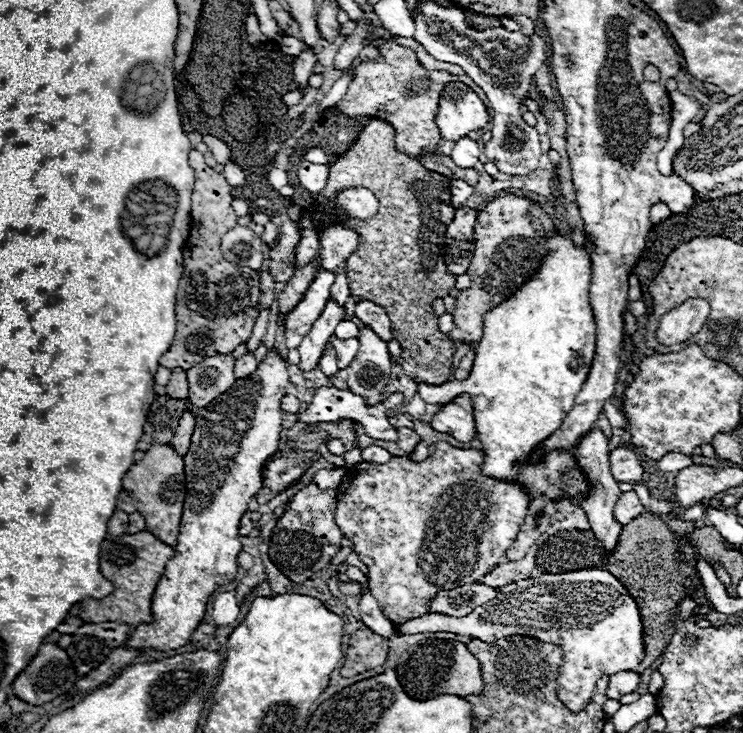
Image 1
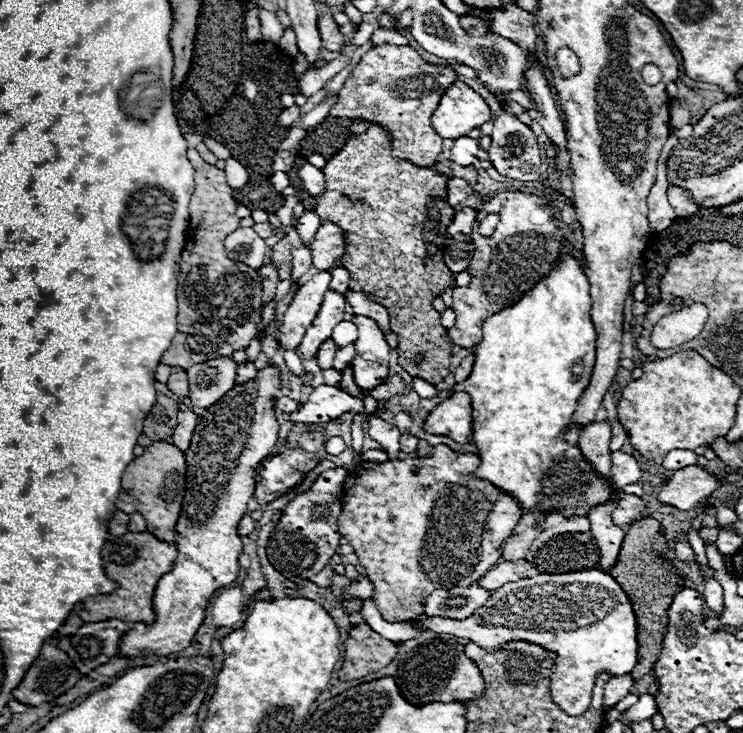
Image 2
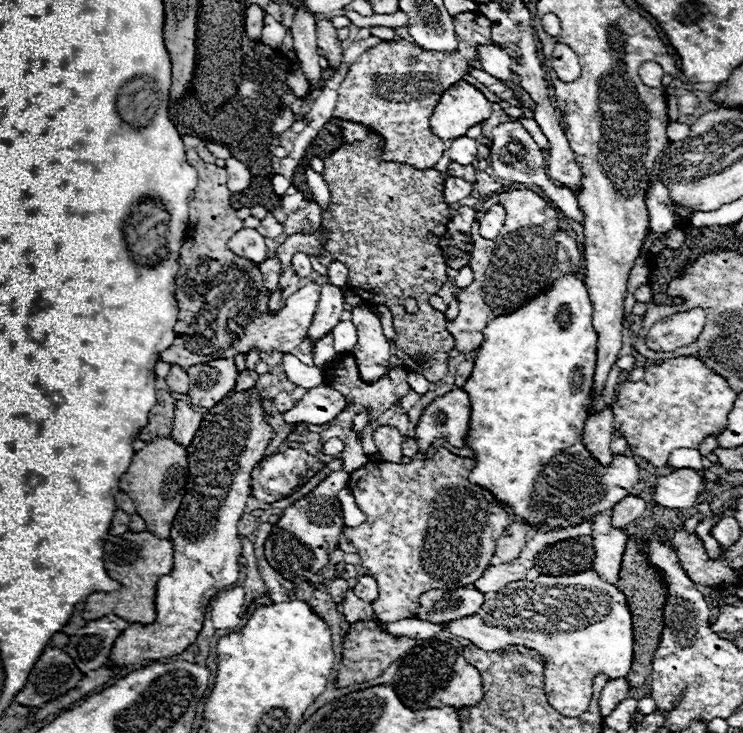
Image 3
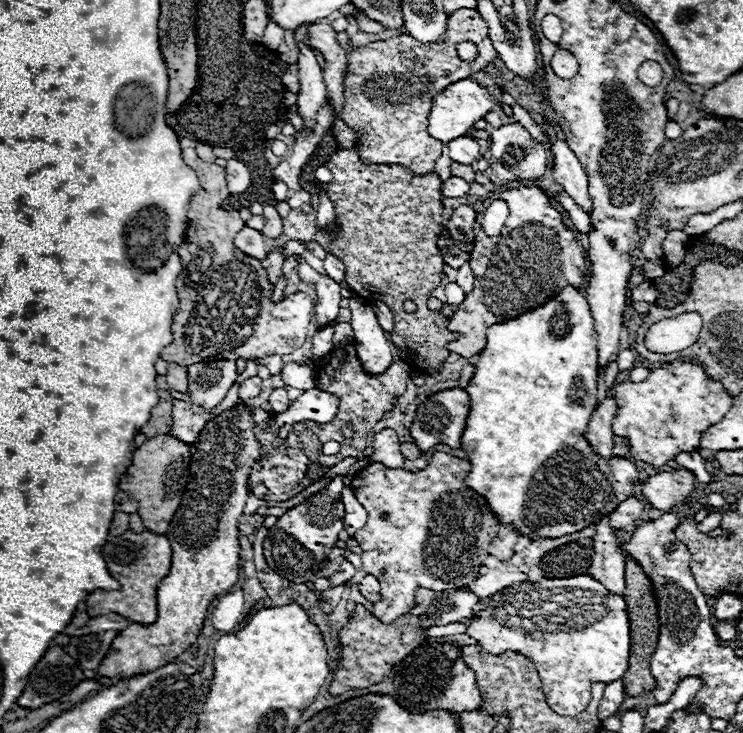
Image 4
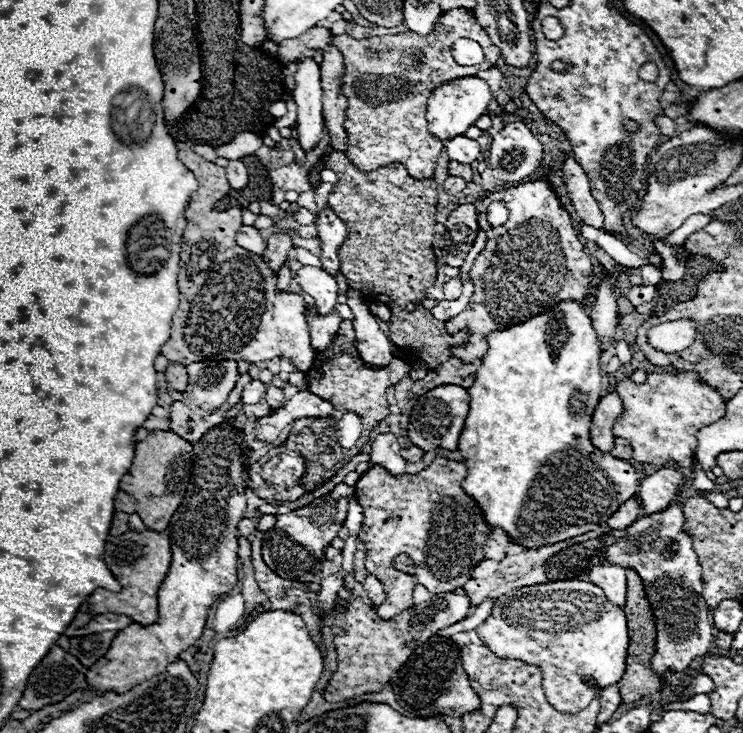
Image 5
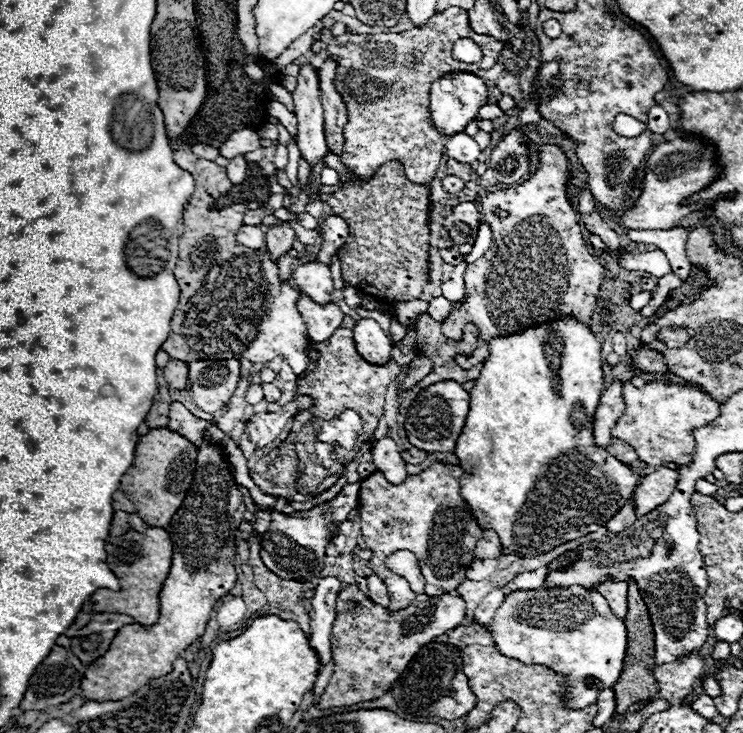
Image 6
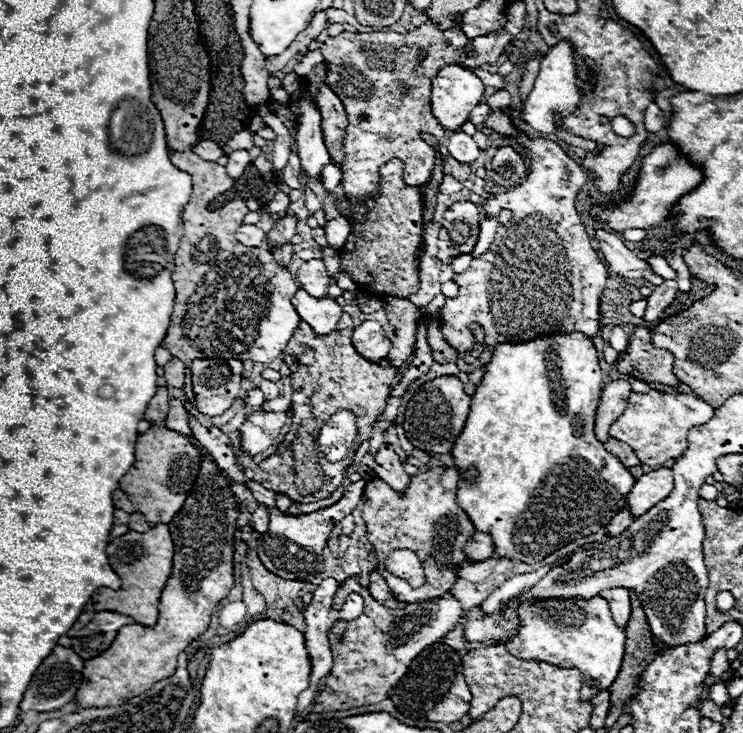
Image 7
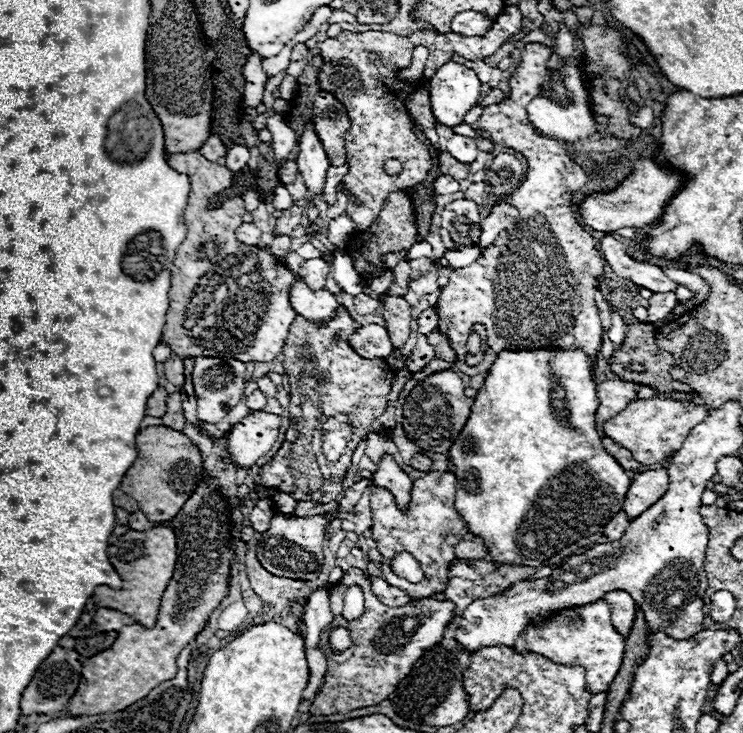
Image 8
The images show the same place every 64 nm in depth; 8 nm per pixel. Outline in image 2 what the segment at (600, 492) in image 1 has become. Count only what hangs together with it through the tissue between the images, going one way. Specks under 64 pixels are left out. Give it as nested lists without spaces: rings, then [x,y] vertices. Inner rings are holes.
[[[592,422],[588,424],[578,440],[578,448],[582,450],[584,458],[592,462],[594,470],[602,478],[610,478],[610,424],[608,422]],[[612,496],[608,502],[594,506],[588,512],[588,520],[590,520],[590,532],[596,538],[596,544],[600,546],[600,566],[604,572],[610,572],[610,568],[616,564],[622,540],[624,540],[624,530],[620,526],[616,526],[612,522],[612,510],[616,508],[618,498]]]

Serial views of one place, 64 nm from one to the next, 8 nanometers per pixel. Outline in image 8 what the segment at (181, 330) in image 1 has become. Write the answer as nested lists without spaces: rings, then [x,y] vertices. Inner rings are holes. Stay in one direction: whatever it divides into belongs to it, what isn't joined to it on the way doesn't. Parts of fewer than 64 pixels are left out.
[[[198,152],[186,154],[168,154],[168,164],[190,178],[190,198],[184,210],[186,238],[176,250],[176,260],[172,266],[172,290],[170,290],[170,310],[166,314],[166,326],[162,340],[170,346],[174,354],[182,360],[192,356],[214,356],[214,358],[236,358],[240,362],[272,362],[288,338],[290,324],[296,318],[296,312],[290,306],[290,290],[294,284],[294,274],[280,264],[270,252],[244,246],[236,240],[234,232],[242,224],[246,208],[236,208],[236,222],[226,222],[232,214],[220,214],[210,210],[210,198],[232,186],[232,172],[226,166],[206,160]],[[204,274],[220,274],[222,278],[202,278]]]

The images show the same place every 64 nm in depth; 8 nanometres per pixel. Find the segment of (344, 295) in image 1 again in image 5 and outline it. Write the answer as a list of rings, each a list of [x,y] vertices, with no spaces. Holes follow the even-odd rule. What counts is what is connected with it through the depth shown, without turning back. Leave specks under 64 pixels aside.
[[[326,206],[324,210],[320,210],[318,218],[316,218],[316,230],[318,230],[318,238],[322,240],[322,268],[336,276],[340,272],[340,258],[336,254],[338,244],[344,242],[346,236],[346,226],[344,222],[334,214],[334,210],[330,206]]]

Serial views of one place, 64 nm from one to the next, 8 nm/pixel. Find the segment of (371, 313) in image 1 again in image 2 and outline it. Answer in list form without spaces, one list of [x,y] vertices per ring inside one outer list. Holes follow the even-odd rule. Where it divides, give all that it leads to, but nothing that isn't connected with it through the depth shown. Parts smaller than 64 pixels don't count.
[[[348,290],[346,300],[352,304],[354,314],[360,314],[360,316],[366,316],[366,318],[374,318],[376,324],[378,324],[378,328],[380,328],[384,334],[390,330],[388,310],[386,310],[382,304],[376,304],[376,302],[372,302],[370,298],[366,298],[362,292],[352,292],[352,290]]]

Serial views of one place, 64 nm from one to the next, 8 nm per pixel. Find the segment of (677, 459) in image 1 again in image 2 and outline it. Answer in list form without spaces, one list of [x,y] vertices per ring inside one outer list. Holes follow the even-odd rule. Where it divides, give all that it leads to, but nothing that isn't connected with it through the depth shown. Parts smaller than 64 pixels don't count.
[[[672,450],[672,452],[666,454],[662,468],[680,470],[680,468],[686,468],[686,466],[692,466],[692,464],[696,464],[696,454],[692,450]]]

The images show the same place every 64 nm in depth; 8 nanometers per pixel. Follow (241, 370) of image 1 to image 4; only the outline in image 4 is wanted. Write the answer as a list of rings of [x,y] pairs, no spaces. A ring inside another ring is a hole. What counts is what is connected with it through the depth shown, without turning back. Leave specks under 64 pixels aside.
[[[252,376],[252,378],[248,378],[248,380],[244,380],[242,384],[240,384],[240,398],[242,400],[250,400],[250,398],[254,398],[254,396],[258,396],[260,394],[260,386],[262,386],[262,380],[258,378],[258,376]]]

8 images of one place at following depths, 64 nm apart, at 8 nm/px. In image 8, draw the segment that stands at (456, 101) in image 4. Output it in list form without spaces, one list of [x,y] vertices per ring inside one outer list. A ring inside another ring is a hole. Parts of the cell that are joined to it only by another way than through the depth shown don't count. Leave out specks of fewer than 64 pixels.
[[[458,62],[440,66],[428,86],[436,122],[448,128],[462,124],[466,112],[482,100],[480,86],[482,82],[470,68]]]

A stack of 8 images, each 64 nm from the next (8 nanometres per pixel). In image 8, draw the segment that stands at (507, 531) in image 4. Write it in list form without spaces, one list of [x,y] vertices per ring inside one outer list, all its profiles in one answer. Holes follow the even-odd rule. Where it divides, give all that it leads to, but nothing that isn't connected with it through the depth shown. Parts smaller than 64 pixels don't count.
[[[464,534],[462,542],[456,546],[456,558],[476,560],[476,558],[490,558],[490,554],[488,554],[488,548],[480,536]]]

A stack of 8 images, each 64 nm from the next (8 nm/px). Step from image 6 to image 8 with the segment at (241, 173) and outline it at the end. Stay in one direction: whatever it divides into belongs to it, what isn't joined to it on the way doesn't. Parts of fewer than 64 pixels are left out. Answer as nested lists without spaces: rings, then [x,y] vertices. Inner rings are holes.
[[[232,146],[226,152],[226,166],[228,170],[232,170],[232,174],[240,172],[250,160],[250,150],[246,146]]]

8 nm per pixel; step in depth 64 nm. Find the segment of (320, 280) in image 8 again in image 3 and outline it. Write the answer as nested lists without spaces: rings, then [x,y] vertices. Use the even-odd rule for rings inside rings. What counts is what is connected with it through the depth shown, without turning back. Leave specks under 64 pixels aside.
[[[296,252],[292,258],[292,266],[294,266],[294,274],[304,278],[312,274],[312,264],[310,264],[310,256],[306,252]],[[328,284],[322,290],[320,302],[318,302],[318,310],[314,314],[312,326],[308,328],[308,338],[312,340],[312,344],[316,340],[320,340],[322,336],[330,334],[332,328],[340,322],[340,316],[344,312],[344,294],[340,288]]]

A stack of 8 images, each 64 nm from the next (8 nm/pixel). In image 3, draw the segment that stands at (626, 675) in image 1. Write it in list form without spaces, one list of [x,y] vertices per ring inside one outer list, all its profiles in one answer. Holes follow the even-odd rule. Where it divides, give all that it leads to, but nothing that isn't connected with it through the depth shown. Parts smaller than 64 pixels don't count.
[[[626,678],[608,680],[602,690],[602,698],[600,698],[600,714],[608,716],[628,696],[628,690],[630,690],[630,686],[628,686]]]

